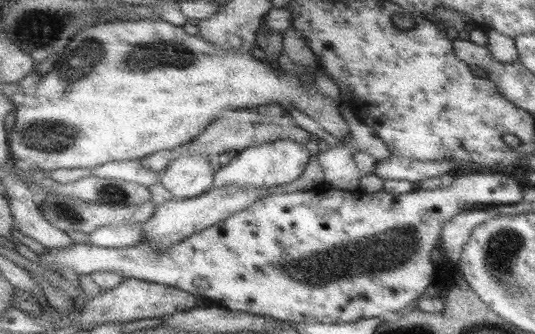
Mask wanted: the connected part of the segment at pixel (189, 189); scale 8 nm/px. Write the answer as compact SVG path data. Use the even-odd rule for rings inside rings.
M184 153L172 159L162 171L161 183L174 199L194 198L206 194L215 179L211 158L204 154Z

